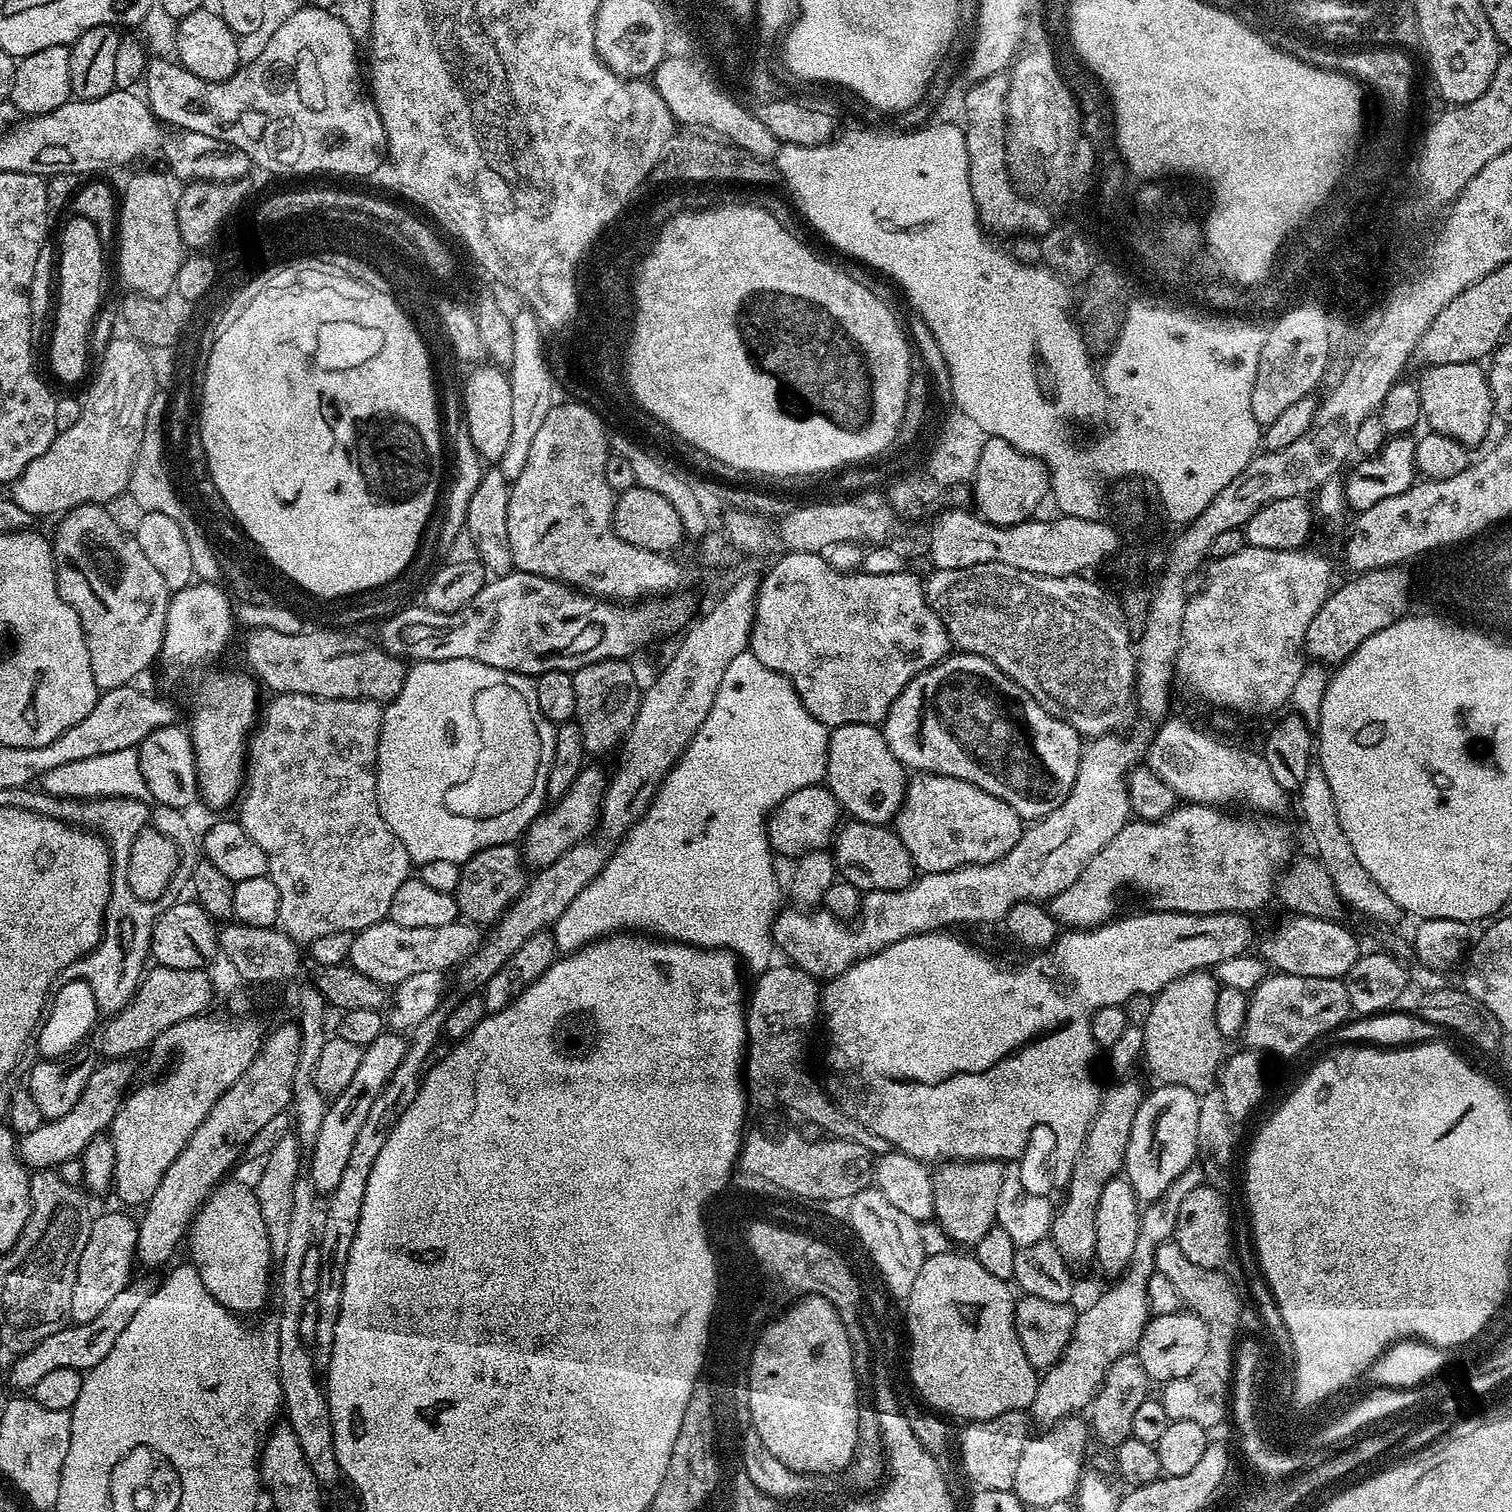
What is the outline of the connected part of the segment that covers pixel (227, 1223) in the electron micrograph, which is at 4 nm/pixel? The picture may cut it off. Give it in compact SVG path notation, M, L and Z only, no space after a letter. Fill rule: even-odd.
M231 1180L223 1181L209 1193L208 1199L202 1203L200 1211L194 1214L189 1224L186 1234L186 1248L191 1253L190 1262L199 1277L202 1278L203 1285L207 1292L215 1300L232 1312L245 1314L244 1312L254 1312L260 1309L268 1292L266 1284L268 1274L272 1272L273 1246L268 1241L267 1230L264 1219L261 1216L260 1203L255 1191L249 1186L242 1186Z

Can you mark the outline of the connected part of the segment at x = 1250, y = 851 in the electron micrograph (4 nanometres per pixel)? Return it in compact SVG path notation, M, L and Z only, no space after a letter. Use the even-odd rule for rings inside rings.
M1185 803L1173 808L1161 820L1149 822L1137 819L1118 830L1111 842L1097 856L1090 858L1074 886L1066 886L1062 894L1052 897L1054 908L1046 910L1054 910L1058 918L1064 918L1064 924L1078 922L1078 930L1098 928L1117 915L1116 892L1122 891L1124 884L1129 884L1130 887L1141 888L1152 896L1160 896L1164 903L1161 905L1168 910L1191 912L1197 916L1214 912L1252 914L1255 908L1262 907L1274 896L1276 868L1272 864L1260 864L1260 859L1264 856L1264 840L1278 844L1283 836L1283 830L1272 824L1256 825L1248 816L1227 816L1212 804Z

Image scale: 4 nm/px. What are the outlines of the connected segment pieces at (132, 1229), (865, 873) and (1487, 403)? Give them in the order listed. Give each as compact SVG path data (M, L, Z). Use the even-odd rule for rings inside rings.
M108 1212L97 1220L91 1221L86 1238L86 1246L82 1246L82 1254L78 1258L78 1270L74 1278L74 1294L70 1294L71 1323L90 1322L90 1318L98 1318L102 1310L122 1290L127 1288L132 1276L132 1264L136 1259L136 1229L135 1219L123 1216L120 1212Z
M849 819L847 823L837 831L830 848L830 855L843 879L860 889L861 893L873 890L902 890L916 879L918 869L912 863L906 846L896 837L891 827L864 824L861 820L854 819Z
M1479 363L1474 364L1434 364L1423 369L1424 377L1418 380L1420 399L1430 408L1432 426L1435 431L1443 432L1463 444L1465 448L1475 449L1475 444L1480 444L1487 438L1488 432L1493 427L1492 398L1488 391L1488 378L1485 369Z

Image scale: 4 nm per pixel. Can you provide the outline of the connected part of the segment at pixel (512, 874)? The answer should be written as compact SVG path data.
M515 843L495 844L489 848L479 848L478 851L460 865L460 877L454 893L456 911L465 921L477 926L491 925L500 919L513 902L527 889L529 877L526 875L526 865L522 852Z

